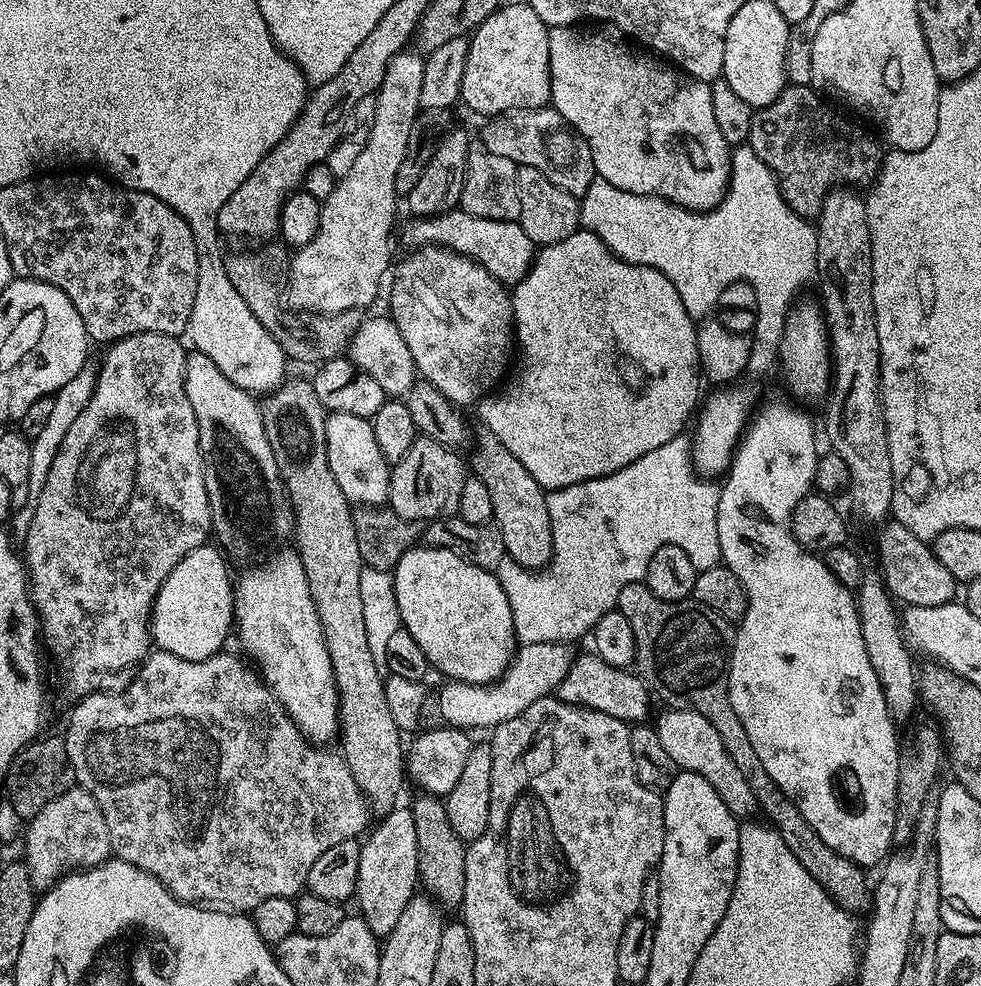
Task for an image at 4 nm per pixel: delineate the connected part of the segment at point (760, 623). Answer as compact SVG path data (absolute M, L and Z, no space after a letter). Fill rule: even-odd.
M776 400L769 408L758 412L751 417L742 437L742 443L737 447L736 454L732 458L732 466L726 473L726 479L720 484L720 505L718 506L720 558L723 567L729 568L738 578L738 582L742 582L748 599L746 610L735 629L736 641L732 647L732 661L728 675L730 706L734 706L734 714L742 718L742 726L746 730L746 735L750 737L750 742L754 746L754 751L758 753L766 774L770 774L770 778L778 782L778 786L784 791L785 798L792 800L794 806L798 806L802 818L814 830L814 834L818 834L818 838L822 838L822 842L826 842L830 850L850 858L850 862L860 865L865 870L871 870L876 863L879 865L889 855L893 847L892 835L896 822L898 766L902 740L896 737L897 721L893 720L886 706L886 698L878 682L878 674L874 674L874 666L870 666L870 658L866 654L866 642L862 638L860 610L856 606L856 596L849 588L842 586L838 578L834 578L834 574L824 565L823 559L817 553L805 550L792 533L792 507L798 506L803 496L813 491L813 485L816 482L816 467L822 455L821 449L816 449L816 428L808 424L802 409L791 408L784 400Z

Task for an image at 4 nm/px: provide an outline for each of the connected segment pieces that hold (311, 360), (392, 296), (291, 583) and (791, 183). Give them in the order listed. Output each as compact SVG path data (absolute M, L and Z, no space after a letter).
M268 242L257 248L260 248L257 252L240 252L237 256L229 255L224 262L226 270L230 274L230 282L234 282L234 290L238 290L238 294L242 294L242 302L246 302L246 306L250 306L250 310L254 310L254 318L258 318L258 322L262 322L262 326L266 326L270 330L272 337L283 346L284 355L289 361L301 360L304 364L319 366L326 360L341 359L349 351L349 344L356 331L359 330L362 321L361 309L352 308L349 312L337 312L335 314L297 311L292 314L296 316L288 316L284 320L283 314L280 313L280 296L276 293L276 279L279 276L281 279L286 268L285 245L280 242Z
M420 246L412 251L416 252L410 253L400 265L397 263L396 273L395 268L391 273L392 289L388 292L388 304L392 307L390 317L410 348L417 373L435 386L451 404L475 405L505 379L503 376L508 368L508 355L512 348L514 352L512 297L509 289L470 256L441 246Z
M299 551L284 552L268 564L265 576L244 576L234 584L234 632L240 635L243 655L258 669L263 681L287 710L305 738L317 746L335 741L340 730L340 699L336 693L334 670L324 641L322 622L306 582L306 570L300 561Z
M788 84L780 91L778 98L774 98L774 102L755 109L752 113L747 147L752 148L754 154L758 154L758 158L762 158L762 162L766 162L766 166L775 174L782 198L788 203L790 210L805 218L819 217L826 194L833 188L871 185L882 163L881 141L875 135L872 137L866 129L851 124L846 117L839 116L831 106L833 107L815 87Z

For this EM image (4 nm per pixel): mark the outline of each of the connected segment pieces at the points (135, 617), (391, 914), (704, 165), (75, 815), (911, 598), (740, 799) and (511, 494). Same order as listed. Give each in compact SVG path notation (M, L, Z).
M136 332L133 336L125 336L123 340L116 341L115 344L111 345L105 351L108 353L105 354L104 361L99 361L98 364L94 394L90 398L86 410L82 410L82 414L78 414L78 419L75 420L74 426L70 426L66 438L62 438L62 446L50 466L50 474L46 474L46 486L42 486L42 490L40 491L40 497L34 510L34 518L30 522L30 530L26 534L26 538L22 541L22 563L28 577L28 591L32 594L32 605L36 608L36 615L40 618L43 647L46 649L47 655L49 652L56 659L57 666L64 671L64 680L68 683L69 690L73 692L73 697L76 698L90 696L93 692L120 691L122 687L122 681L119 680L120 671L123 668L130 667L131 664L133 666L139 665L149 655L150 649L153 647L154 641L150 627L152 622L152 603L156 601L156 596L160 592L162 582L166 582L166 578L170 578L170 570L174 570L174 566L178 566L178 562L182 562L182 558L186 558L186 554L190 554L190 550L198 550L203 544L209 543L210 537L213 535L212 511L210 510L210 498L206 494L202 450L198 446L198 422L194 418L194 409L190 407L190 398L186 398L186 386L184 385L184 357L186 355L186 348L183 348L180 343L181 341L177 337L164 336L161 332Z
M408 806L393 808L379 823L367 833L368 841L360 844L355 899L360 900L358 912L366 926L377 938L387 938L402 910L406 910L406 902L418 892L418 833L414 831L414 814Z
M573 26L571 28L553 28L549 31L548 41L550 42L550 74L552 75L552 98L550 101L551 107L556 109L558 114L562 114L562 118L566 118L566 122L569 126L576 131L579 136L586 141L590 146L590 154L594 158L594 166L596 167L596 174L599 179L610 182L610 186L614 186L618 190L626 190L627 192L633 192L639 196L661 196L663 200L669 200L671 204L677 204L680 208L686 208L690 212L709 212L711 208L717 208L720 203L723 202L724 196L728 192L728 180L732 176L732 152L730 151L730 146L726 142L726 138L722 138L722 130L718 130L718 122L712 120L712 107L710 106L710 94L712 93L711 87L706 86L705 81L694 78L688 75L686 72L680 71L679 68L673 66L668 62L658 62L657 57L652 54L644 54L648 56L632 56L633 45L628 43L623 44L625 41L623 39L617 38L615 35L607 36L604 32L587 32L587 27L584 26Z
M74 786L66 790L66 794L54 798L54 802L49 802L34 819L27 821L23 840L22 860L28 866L30 882L36 890L50 889L61 876L73 870L93 868L112 856L106 818L102 818L98 802L94 802L92 795L79 786Z
M895 522L885 523L881 528L884 529L876 536L876 556L880 559L878 576L884 581L893 601L913 608L942 606L957 599L958 581L952 577L950 570L946 570L946 566L942 566L942 562L938 562L935 551L925 541L906 530L906 526Z
M676 706L671 709L673 712L664 712L654 721L654 727L658 738L662 738L662 746L670 753L670 758L674 758L677 769L686 772L696 772L714 790L718 790L718 798L726 802L726 806L738 818L748 818L753 811L757 811L758 805L754 798L754 790L750 790L750 785L746 782L742 770L726 754L726 746L722 746L722 734L702 718L691 706Z
M487 430L475 433L476 457L470 460L471 471L490 490L490 499L494 506L492 519L495 527L500 529L500 537L504 543L507 559L518 562L518 566L529 570L539 570L548 567L552 561L552 531L550 530L550 510L548 497L540 483L494 438Z

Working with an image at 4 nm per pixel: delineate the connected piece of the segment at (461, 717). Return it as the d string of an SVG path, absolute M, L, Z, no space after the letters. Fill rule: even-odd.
M568 642L520 644L508 664L508 669L500 675L499 680L486 684L445 683L445 688L441 690L440 697L436 700L436 708L444 719L441 721L445 725L465 730L473 730L472 728L495 730L498 725L508 720L519 721L544 702L539 700L551 697L555 693L562 678L566 676L566 670L570 670L572 665L574 659L572 648L573 645Z

